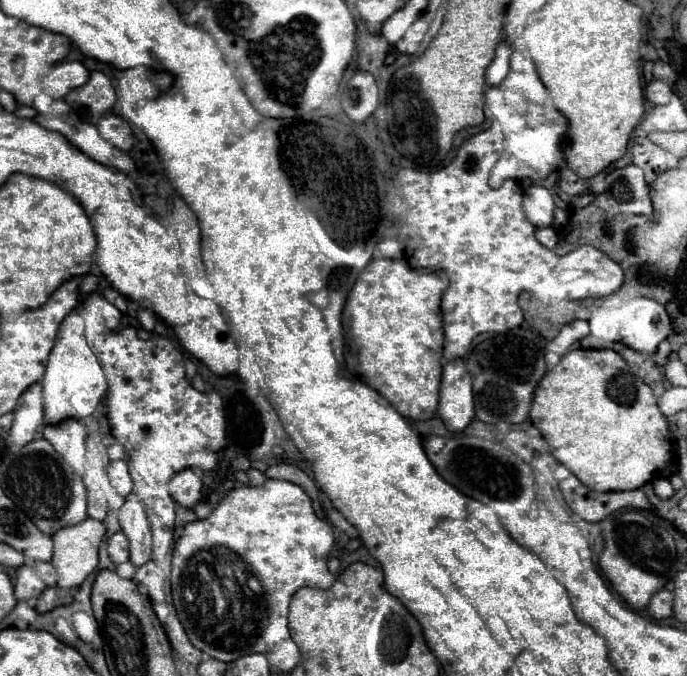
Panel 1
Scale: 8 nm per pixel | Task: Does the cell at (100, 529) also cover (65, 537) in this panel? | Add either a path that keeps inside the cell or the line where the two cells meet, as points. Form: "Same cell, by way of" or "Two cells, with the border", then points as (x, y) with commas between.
Same cell, by way of (80, 533)

